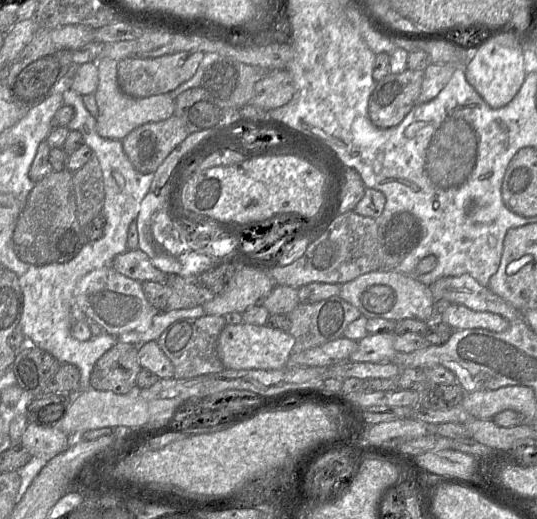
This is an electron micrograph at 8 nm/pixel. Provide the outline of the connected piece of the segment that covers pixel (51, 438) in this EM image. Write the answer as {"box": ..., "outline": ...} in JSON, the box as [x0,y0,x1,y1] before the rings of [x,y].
{"box":[21,422,68,460],"outline":[[[29,422],[22,437],[21,444],[30,456],[51,460],[68,447],[68,436],[59,428],[41,427]]]}

